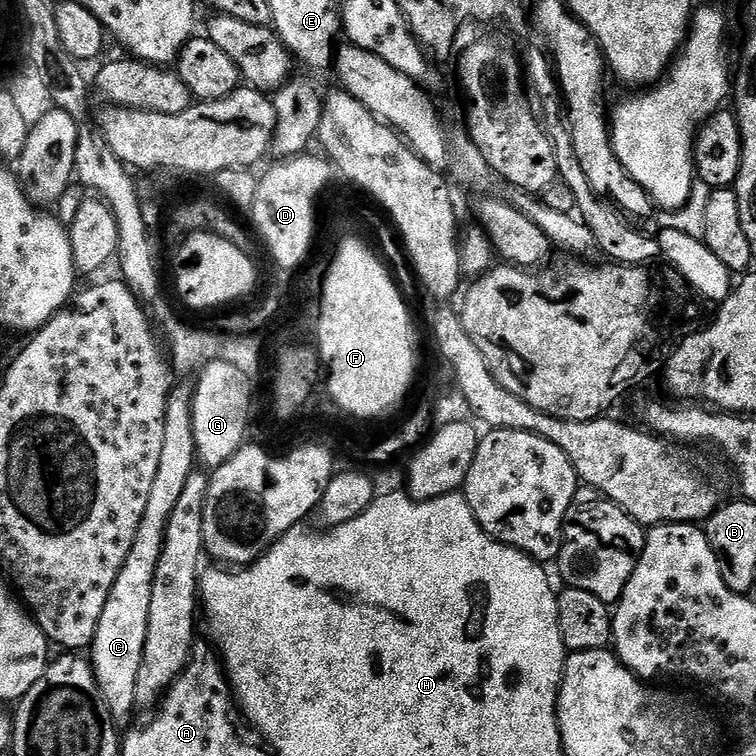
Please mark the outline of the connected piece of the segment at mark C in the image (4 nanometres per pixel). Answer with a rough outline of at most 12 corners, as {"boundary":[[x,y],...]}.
{"boundary":[[192,390],[161,461],[88,649],[113,723],[138,702],[153,576],[195,453]]}

